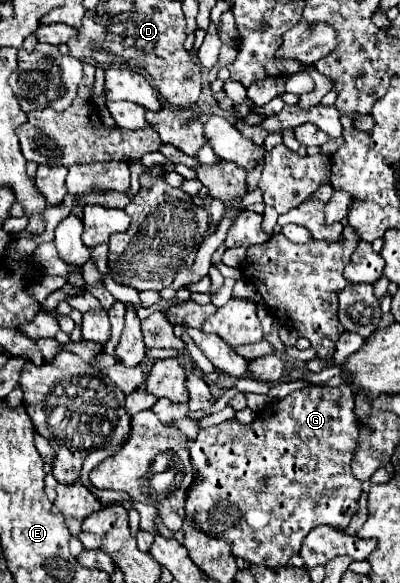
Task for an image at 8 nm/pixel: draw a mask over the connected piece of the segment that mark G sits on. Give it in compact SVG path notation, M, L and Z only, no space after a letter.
M310 385L304 387L300 391L292 391L290 395L286 395L284 399L276 401L276 403L268 403L262 411L258 411L256 419L248 425L238 423L238 419L228 419L220 425L202 429L194 441L194 445L190 445L190 461L192 465L196 465L196 469L200 469L200 477L202 481L196 481L196 489L192 489L192 493L188 493L188 501L186 501L186 513L188 517L196 517L196 523L200 525L200 529L204 529L204 533L216 533L216 537L224 537L224 541L228 541L232 545L232 555L244 559L250 565L264 565L264 567L284 567L288 565L290 557L300 553L302 541L304 537L318 525L330 525L334 529L344 529L350 519L354 517L356 509L358 509L358 499L362 495L362 483L356 481L356 477L352 477L350 473L350 461L352 461L352 453L356 449L356 439L358 439L358 419L354 415L354 395L352 389L348 385L338 385L338 387L320 387L320 385Z

